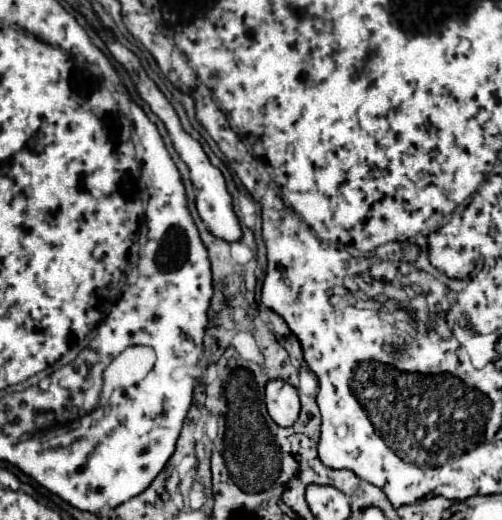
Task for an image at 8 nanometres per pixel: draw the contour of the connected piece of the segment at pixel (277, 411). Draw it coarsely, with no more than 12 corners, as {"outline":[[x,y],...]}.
{"outline":[[285,380],[265,390],[269,416],[283,428],[299,418],[299,394]]}

